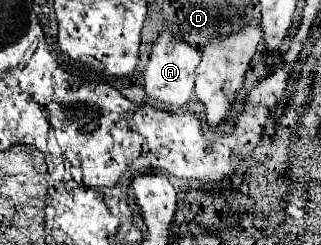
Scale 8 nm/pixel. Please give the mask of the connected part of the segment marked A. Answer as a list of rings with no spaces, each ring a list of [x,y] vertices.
[[[163,32],[157,42],[153,44],[151,58],[145,66],[145,92],[149,98],[161,102],[167,108],[179,108],[187,104],[193,96],[195,88],[195,78],[197,78],[197,64],[201,60],[201,52],[189,46],[187,42],[173,38],[171,32]]]

